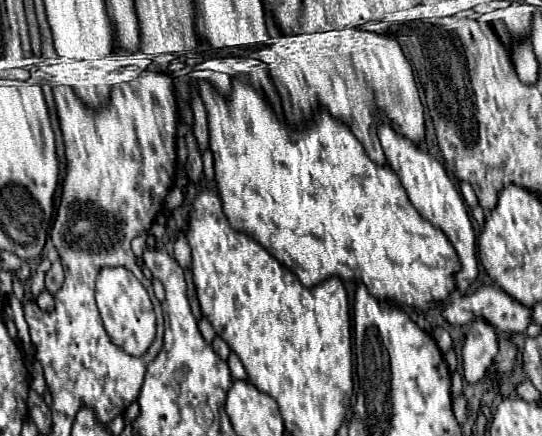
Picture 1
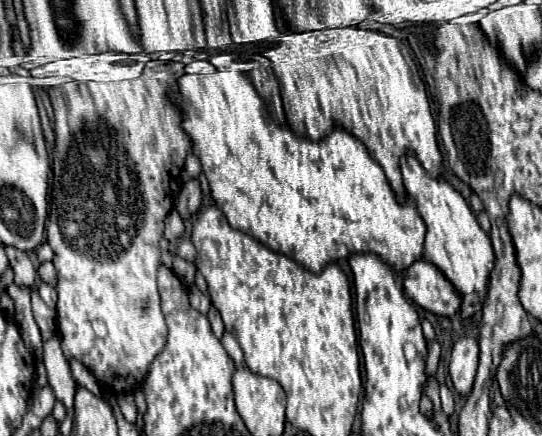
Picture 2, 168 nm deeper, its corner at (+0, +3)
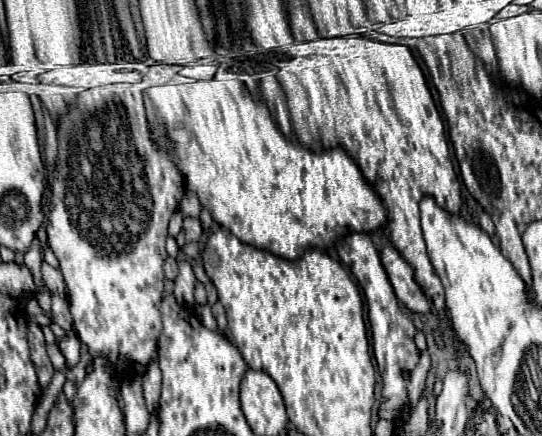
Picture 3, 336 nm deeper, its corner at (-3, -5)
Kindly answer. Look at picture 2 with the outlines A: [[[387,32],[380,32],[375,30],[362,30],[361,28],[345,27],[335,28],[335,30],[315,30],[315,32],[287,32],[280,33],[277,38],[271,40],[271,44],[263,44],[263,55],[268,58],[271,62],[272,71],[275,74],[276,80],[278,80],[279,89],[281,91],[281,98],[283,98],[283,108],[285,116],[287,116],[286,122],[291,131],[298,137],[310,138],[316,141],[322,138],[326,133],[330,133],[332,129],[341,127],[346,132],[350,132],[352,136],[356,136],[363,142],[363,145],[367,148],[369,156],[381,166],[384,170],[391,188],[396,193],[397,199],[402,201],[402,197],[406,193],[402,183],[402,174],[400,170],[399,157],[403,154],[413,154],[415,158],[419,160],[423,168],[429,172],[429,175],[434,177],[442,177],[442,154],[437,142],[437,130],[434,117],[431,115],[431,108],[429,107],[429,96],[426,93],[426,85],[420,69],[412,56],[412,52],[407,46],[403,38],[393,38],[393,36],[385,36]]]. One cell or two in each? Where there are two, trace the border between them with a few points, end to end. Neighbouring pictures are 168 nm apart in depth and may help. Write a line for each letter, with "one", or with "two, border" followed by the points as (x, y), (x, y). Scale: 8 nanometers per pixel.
A: one

